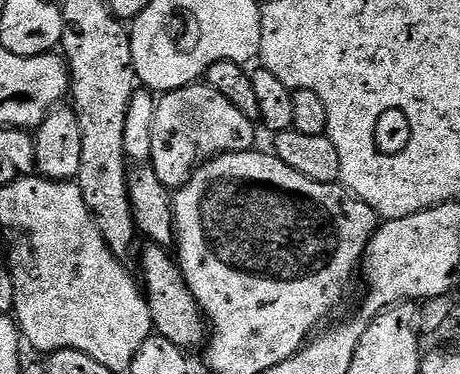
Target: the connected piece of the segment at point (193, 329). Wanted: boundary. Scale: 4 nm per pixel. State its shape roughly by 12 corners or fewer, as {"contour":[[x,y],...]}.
{"contour":[[143,247],[140,282],[157,337],[187,352],[208,323],[175,255]]}

